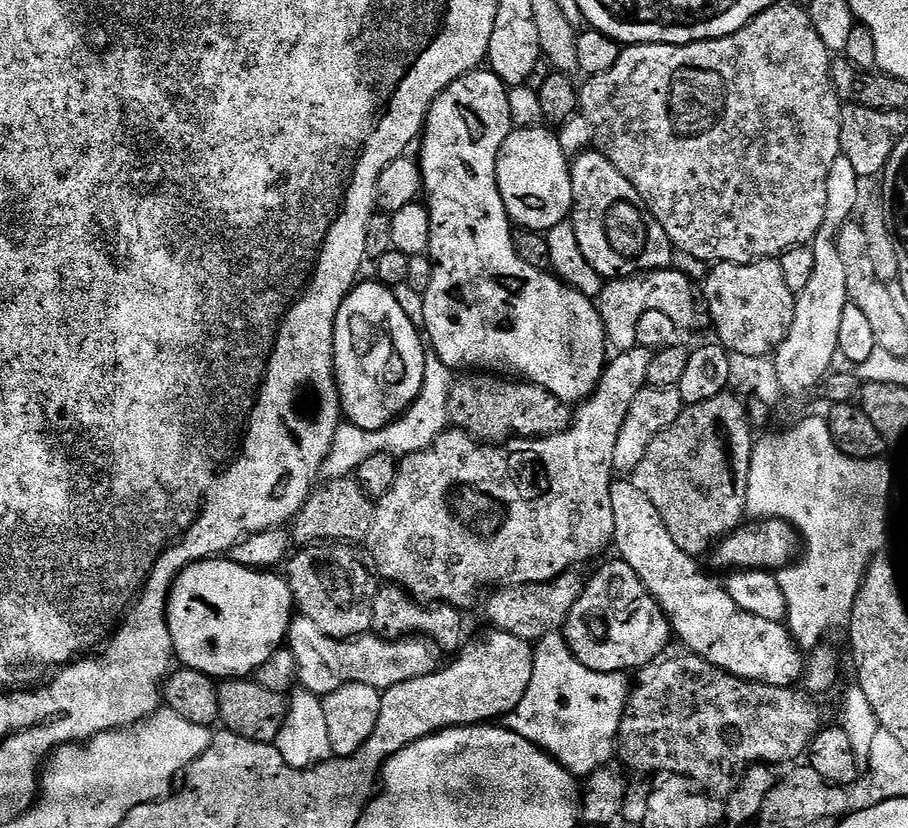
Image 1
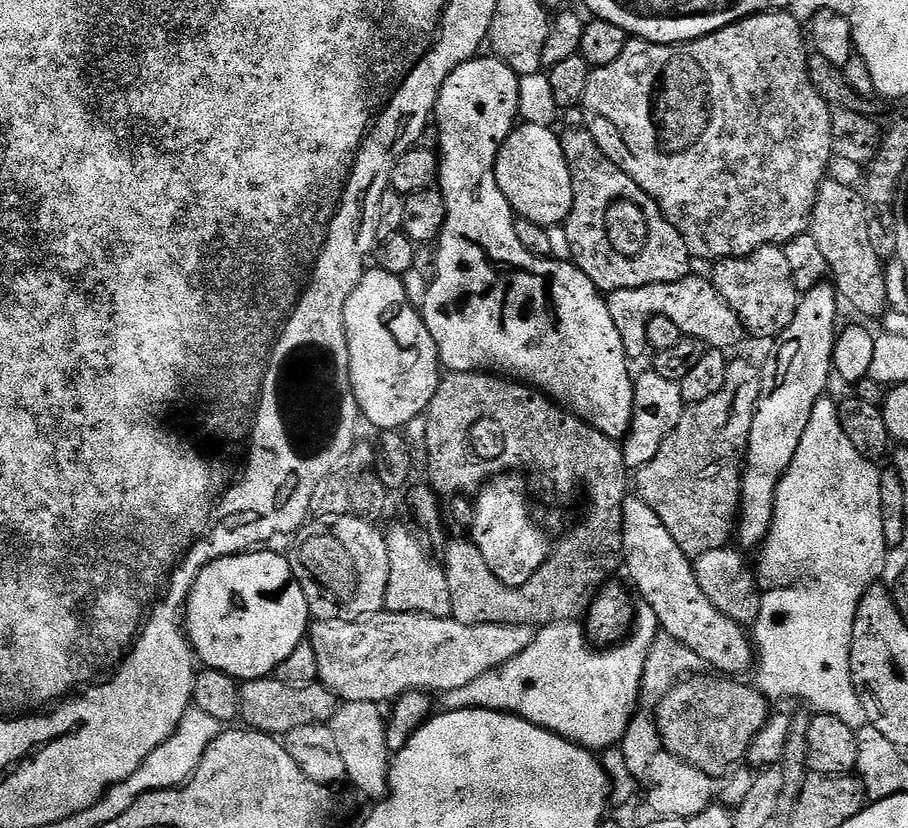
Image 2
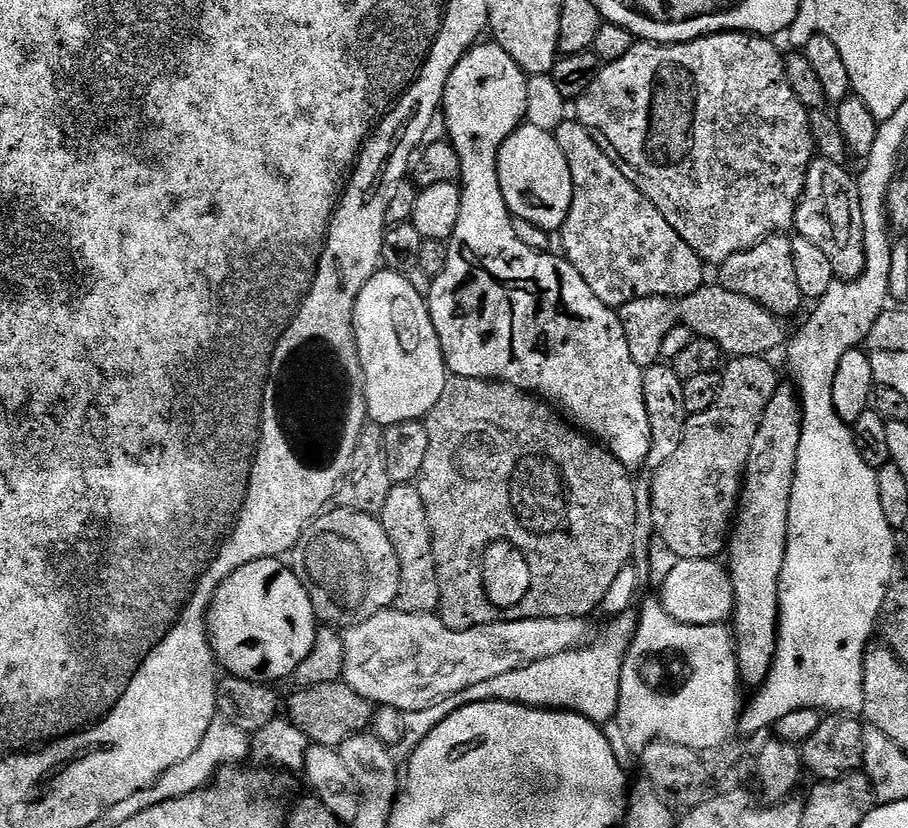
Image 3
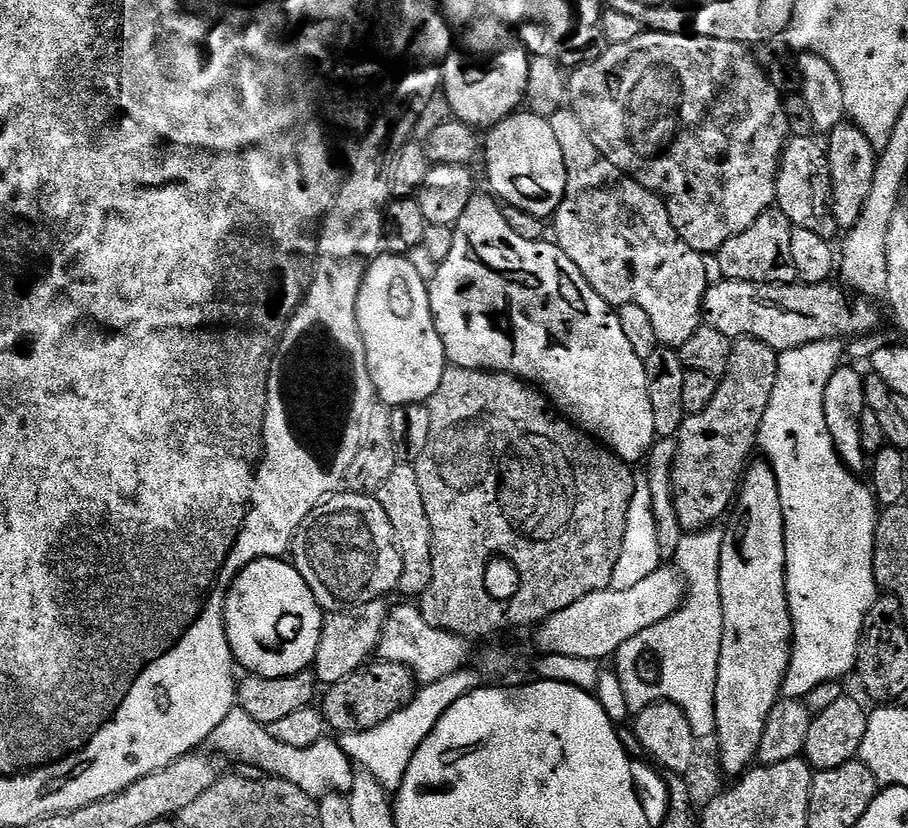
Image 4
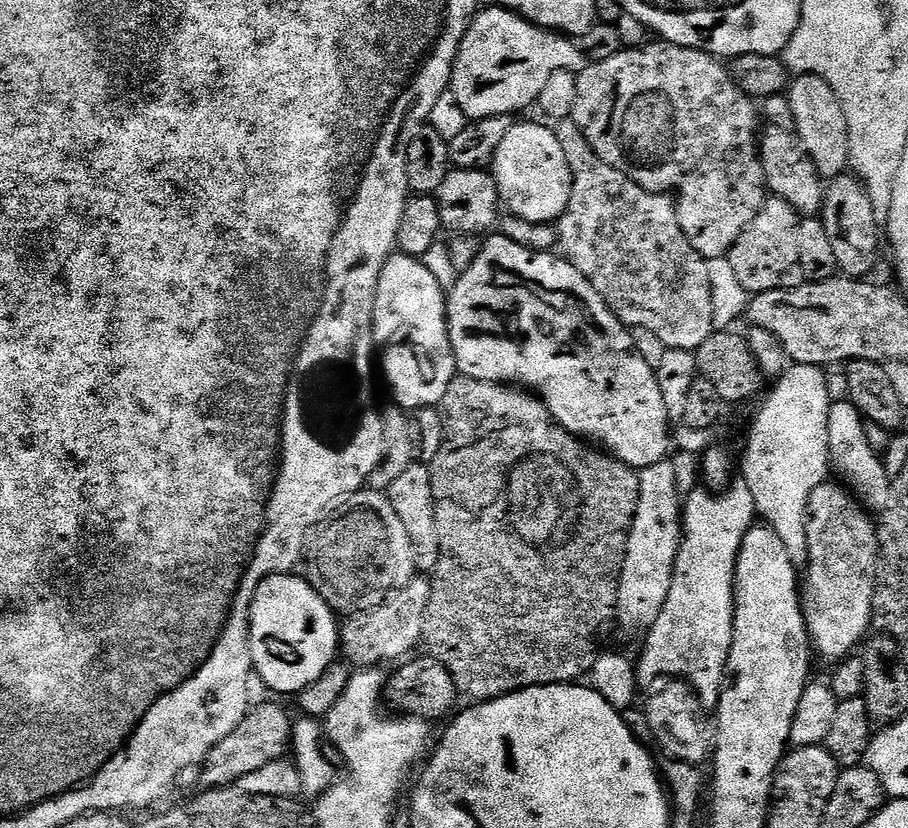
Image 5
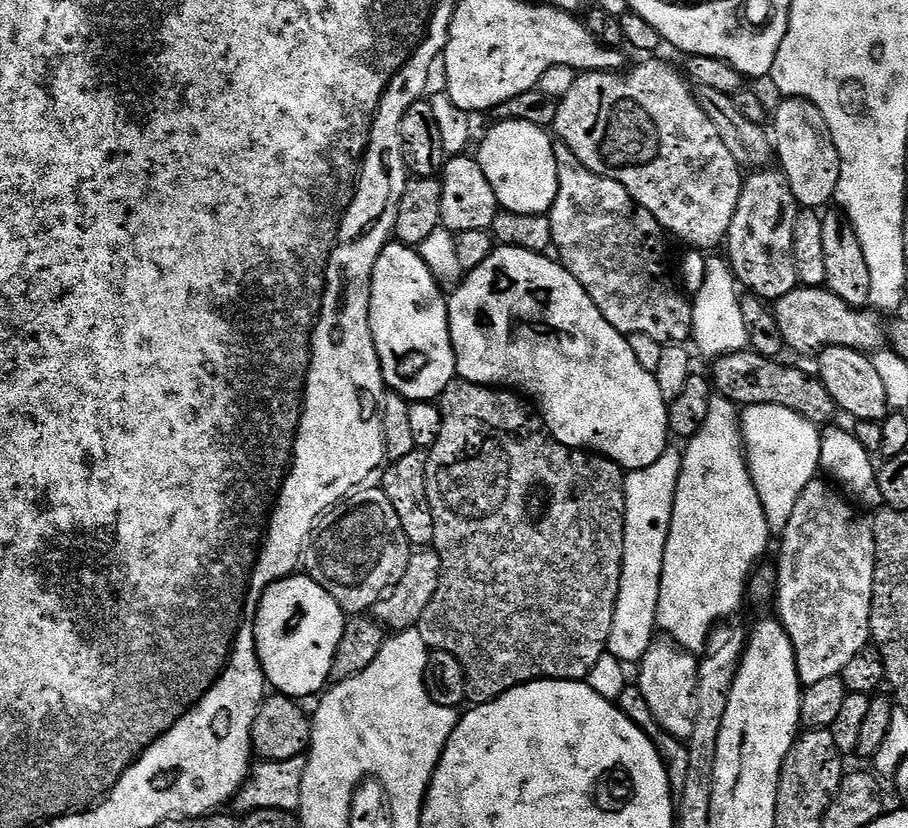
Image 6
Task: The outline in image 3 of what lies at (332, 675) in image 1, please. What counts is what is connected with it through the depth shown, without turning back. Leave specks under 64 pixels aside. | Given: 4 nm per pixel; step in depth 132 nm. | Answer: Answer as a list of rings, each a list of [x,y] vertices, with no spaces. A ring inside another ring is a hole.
[[[379,612],[374,614],[374,618],[366,618],[366,622],[349,624],[343,629],[343,683],[348,684],[350,690],[358,690],[358,694],[374,706],[389,704],[400,714],[418,711],[458,693],[458,690],[498,678],[498,674],[510,674],[510,670],[518,670],[535,660],[567,652],[569,648],[579,645],[583,641],[580,639],[588,632],[589,621],[574,616],[529,616],[519,619],[501,618],[477,628],[455,632],[440,621],[439,615],[430,612]]]

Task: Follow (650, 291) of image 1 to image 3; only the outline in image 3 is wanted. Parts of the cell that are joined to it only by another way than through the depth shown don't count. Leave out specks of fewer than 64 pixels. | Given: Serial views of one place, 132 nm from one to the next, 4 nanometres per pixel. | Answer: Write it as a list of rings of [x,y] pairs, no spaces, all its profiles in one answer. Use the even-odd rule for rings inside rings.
[[[702,286],[689,296],[673,298],[670,296],[651,296],[626,302],[618,309],[626,343],[630,346],[630,358],[642,370],[654,366],[661,359],[662,338],[670,330],[678,327],[689,328],[693,337],[709,340],[720,347],[721,353],[729,357],[763,356],[767,357],[776,347],[783,345],[785,321],[772,315],[770,310],[758,306],[742,294],[734,294],[719,286]]]

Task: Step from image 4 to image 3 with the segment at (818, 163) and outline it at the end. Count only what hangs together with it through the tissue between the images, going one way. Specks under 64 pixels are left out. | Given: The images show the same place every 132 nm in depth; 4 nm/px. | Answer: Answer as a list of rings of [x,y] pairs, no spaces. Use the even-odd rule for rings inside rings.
[[[813,159],[804,173],[804,189],[796,206],[795,231],[814,242],[830,258],[837,280],[855,280],[864,267],[864,227],[857,177],[838,162]]]

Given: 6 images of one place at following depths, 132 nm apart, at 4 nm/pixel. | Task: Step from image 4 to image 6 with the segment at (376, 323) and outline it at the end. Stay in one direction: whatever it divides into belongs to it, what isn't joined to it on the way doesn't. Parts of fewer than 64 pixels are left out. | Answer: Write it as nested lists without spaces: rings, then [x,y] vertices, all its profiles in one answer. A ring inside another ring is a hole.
[[[389,242],[382,250],[372,271],[372,297],[370,298],[370,326],[374,334],[385,385],[409,402],[426,400],[436,402],[457,379],[456,351],[450,334],[448,296],[434,278],[430,266],[421,258],[413,245]]]

